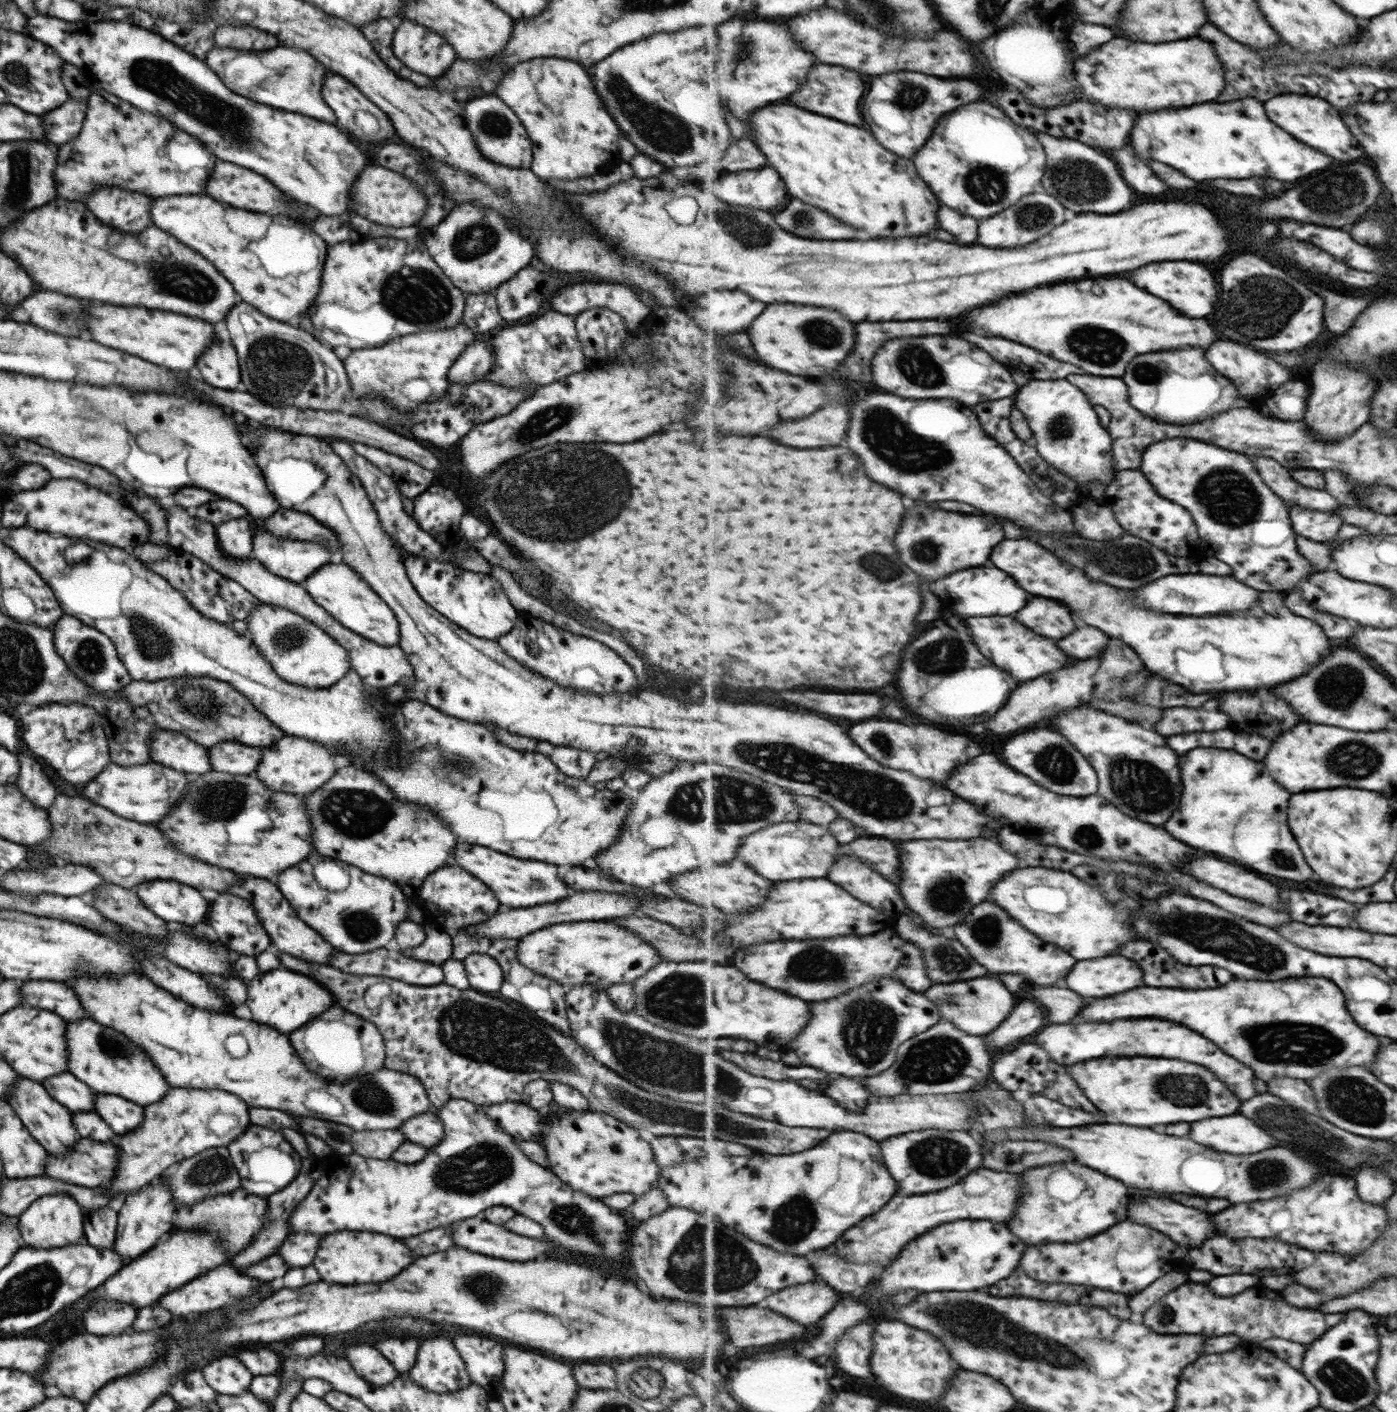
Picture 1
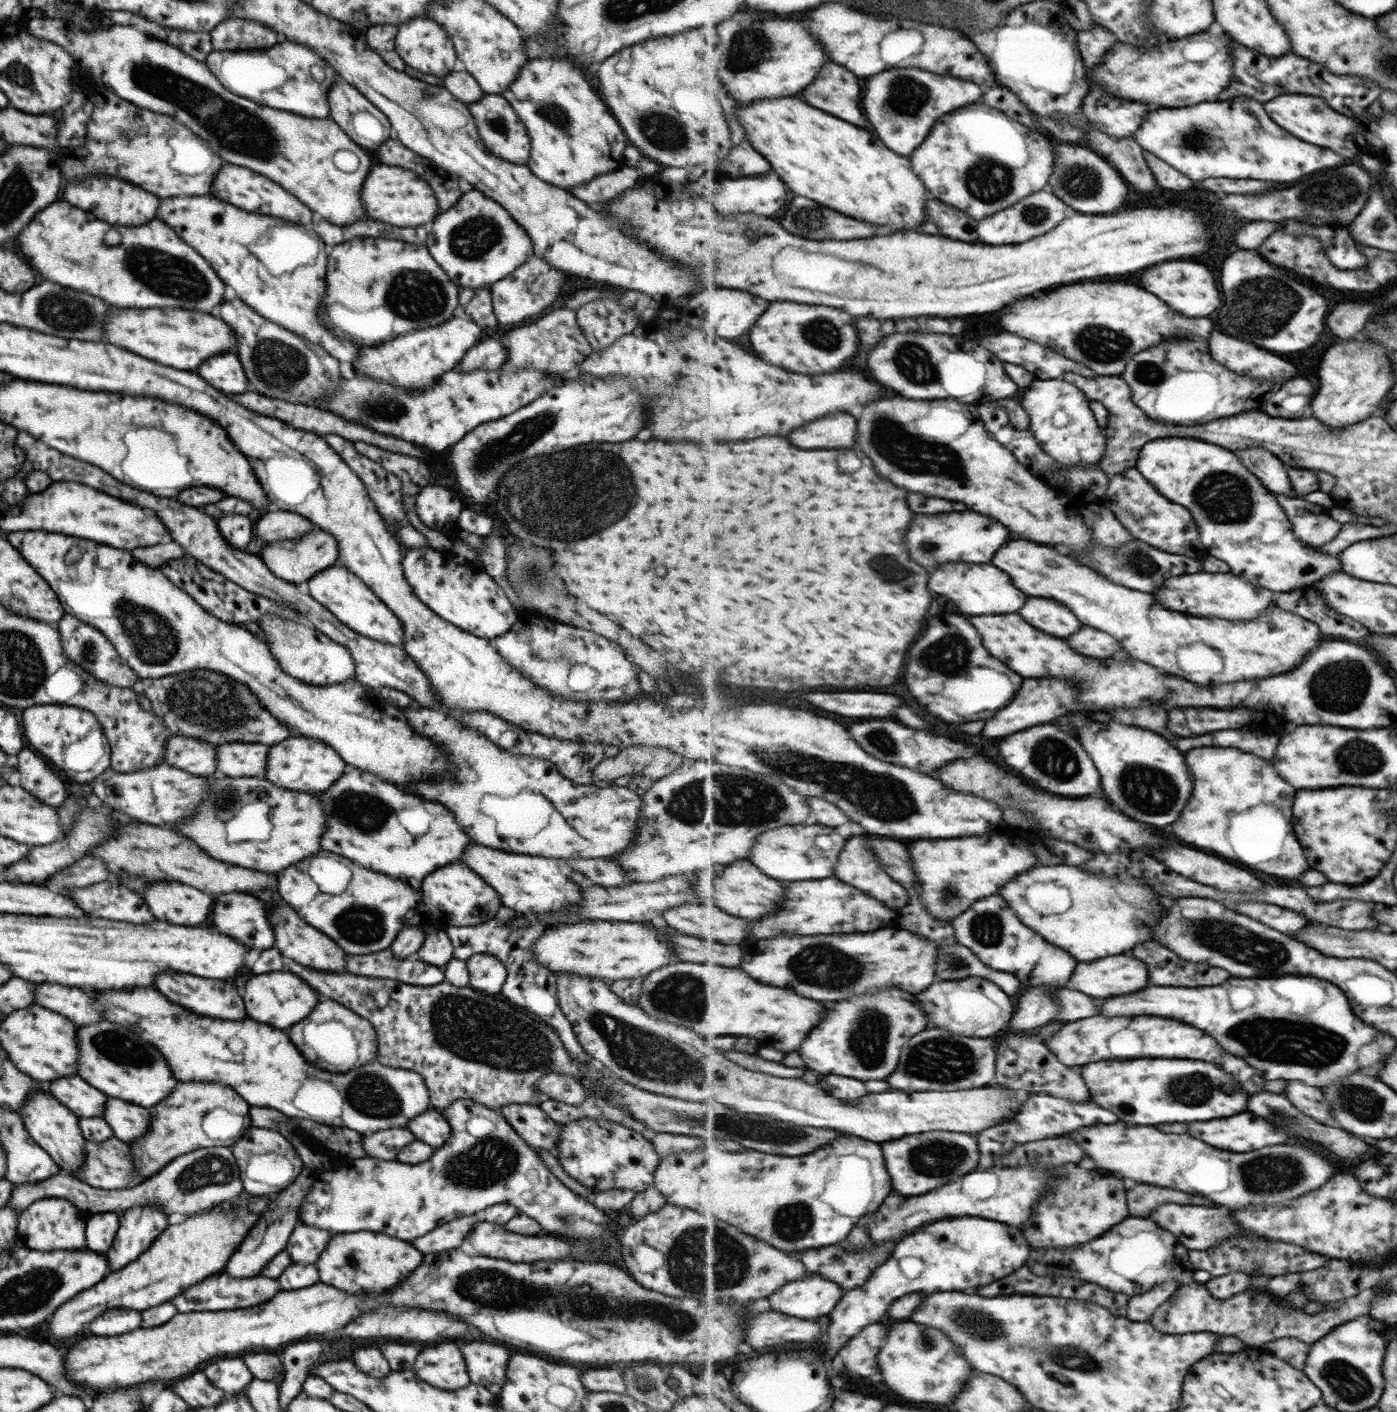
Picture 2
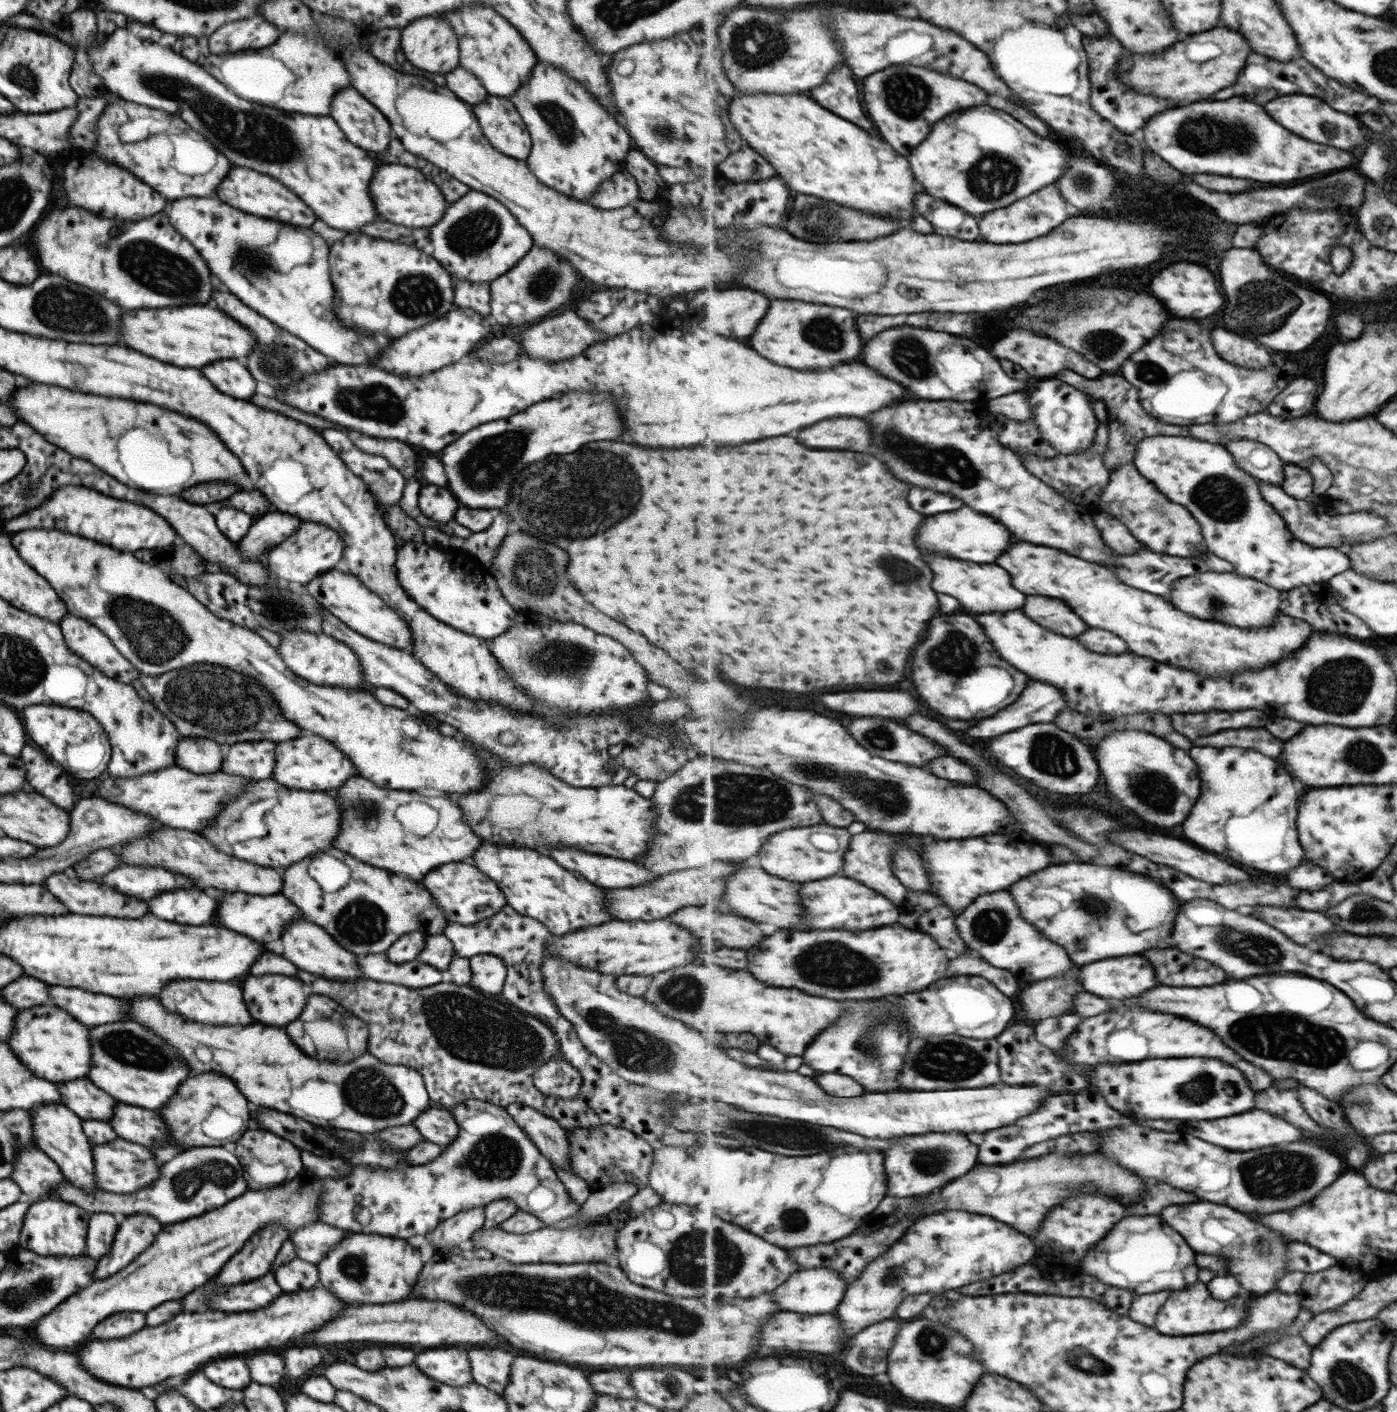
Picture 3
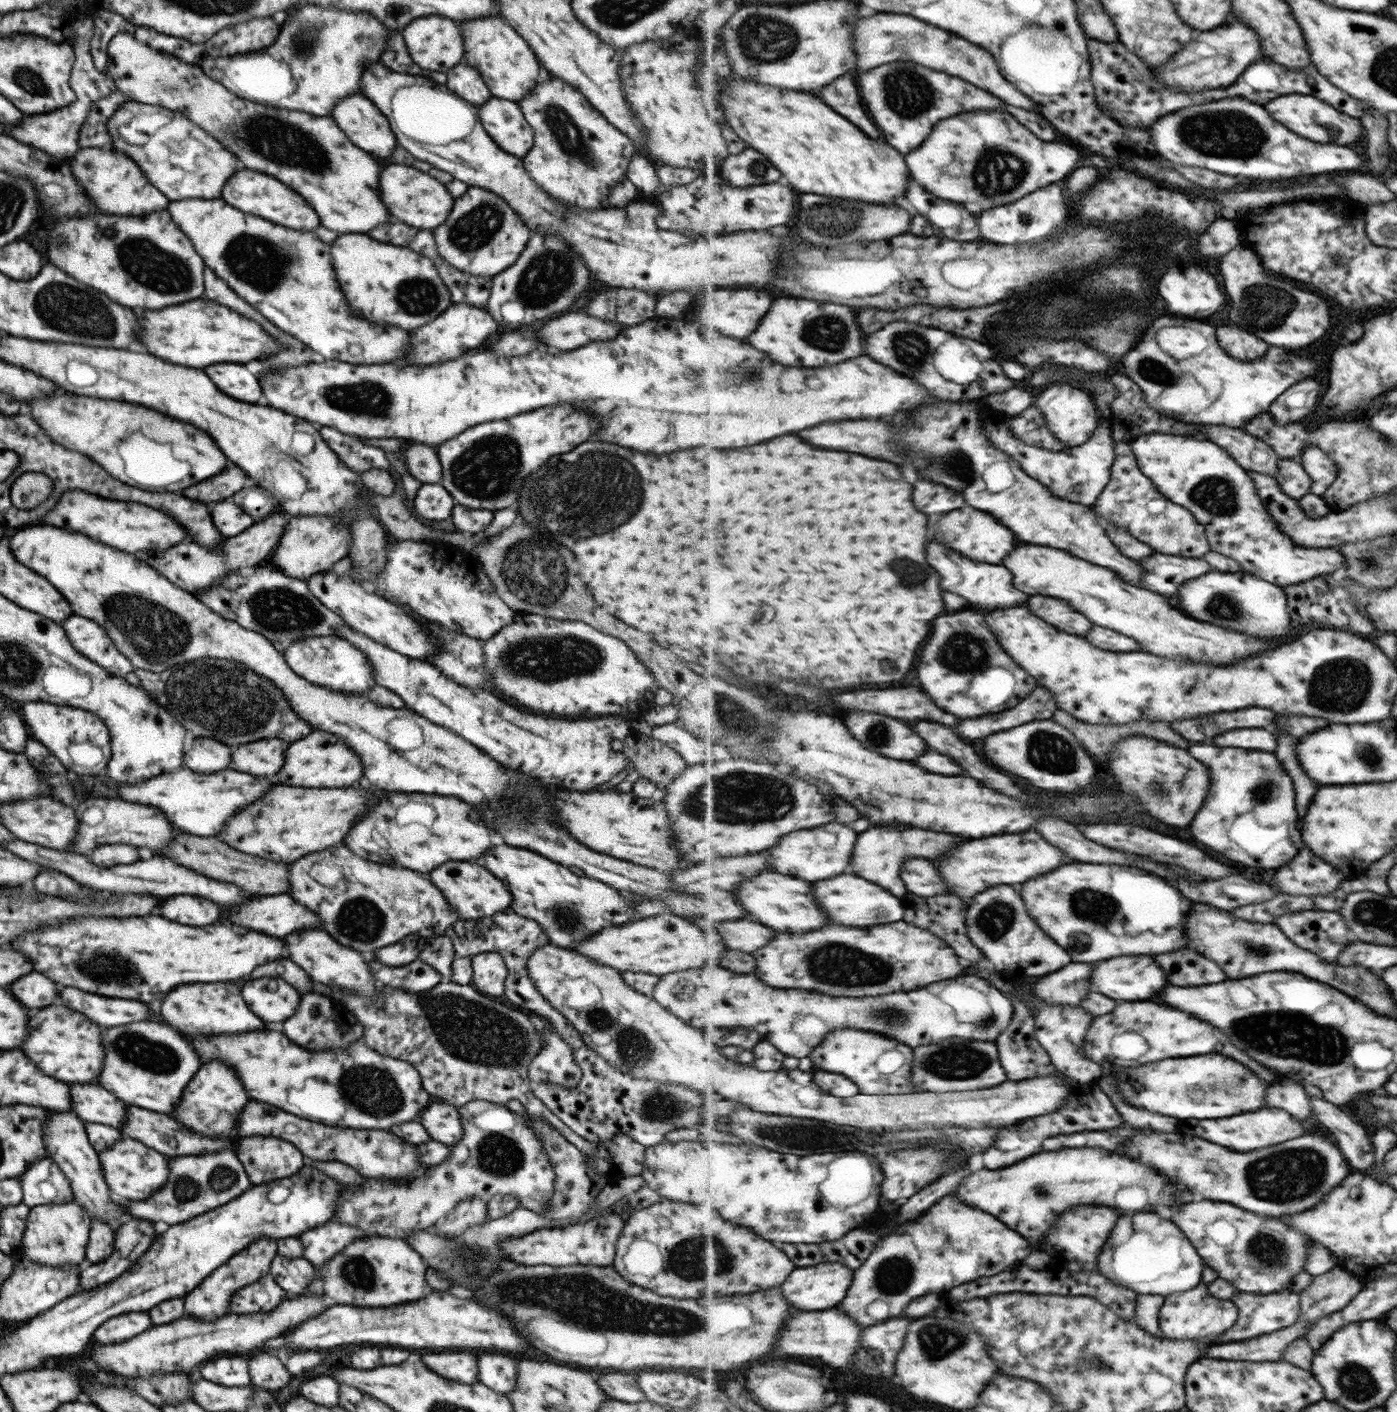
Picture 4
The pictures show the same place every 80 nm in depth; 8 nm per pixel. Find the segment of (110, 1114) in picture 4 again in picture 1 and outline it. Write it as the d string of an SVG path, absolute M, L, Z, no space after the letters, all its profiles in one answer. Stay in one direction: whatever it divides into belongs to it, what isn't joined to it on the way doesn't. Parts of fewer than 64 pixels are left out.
M68 1070L45 1078L45 1082L41 1084L53 1100L69 1111L73 1113L94 1111L93 1092Z

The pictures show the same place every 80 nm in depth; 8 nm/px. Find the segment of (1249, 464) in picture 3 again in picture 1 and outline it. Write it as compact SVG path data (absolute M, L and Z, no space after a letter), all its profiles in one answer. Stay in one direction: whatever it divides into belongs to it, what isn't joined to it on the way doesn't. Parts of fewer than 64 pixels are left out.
M1251 456L1260 470L1264 481L1280 495L1287 504L1298 504L1309 510L1330 511L1337 509L1339 502L1325 490L1312 489L1300 484L1293 478L1292 470L1279 464L1268 456Z

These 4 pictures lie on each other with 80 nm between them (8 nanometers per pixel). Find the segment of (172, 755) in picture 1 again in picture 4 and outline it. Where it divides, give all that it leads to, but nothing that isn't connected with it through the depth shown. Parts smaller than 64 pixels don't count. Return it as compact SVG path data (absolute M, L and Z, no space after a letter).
M192 738L183 748L183 764L197 774L211 774L229 765L232 748L209 738Z

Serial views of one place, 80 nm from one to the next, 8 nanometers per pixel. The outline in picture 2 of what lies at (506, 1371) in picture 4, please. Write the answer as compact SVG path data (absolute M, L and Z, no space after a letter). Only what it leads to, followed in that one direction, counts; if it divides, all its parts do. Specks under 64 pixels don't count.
M459 1341L457 1347L461 1351L470 1382L487 1388L497 1396L505 1380L505 1369L509 1358L507 1350L485 1342Z

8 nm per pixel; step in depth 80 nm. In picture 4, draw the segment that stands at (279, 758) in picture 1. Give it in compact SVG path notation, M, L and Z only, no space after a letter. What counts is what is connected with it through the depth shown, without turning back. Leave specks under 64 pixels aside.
M315 730L303 736L297 742L290 742L285 750L285 760L279 770L279 782L285 786L305 786L305 788L337 789L347 788L362 782L357 782L363 776L359 757L347 749L341 738L331 733Z

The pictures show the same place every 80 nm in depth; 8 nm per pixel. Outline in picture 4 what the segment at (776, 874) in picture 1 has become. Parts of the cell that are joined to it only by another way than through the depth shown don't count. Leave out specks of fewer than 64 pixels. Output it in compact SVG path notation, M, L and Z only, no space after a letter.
M835 821L819 826L815 830L797 830L781 838L781 842L771 848L771 854L769 854L771 870L781 872L781 874L791 874L807 882L835 878L851 870L849 864L853 862L851 856L858 838L859 834L851 829L851 825Z

